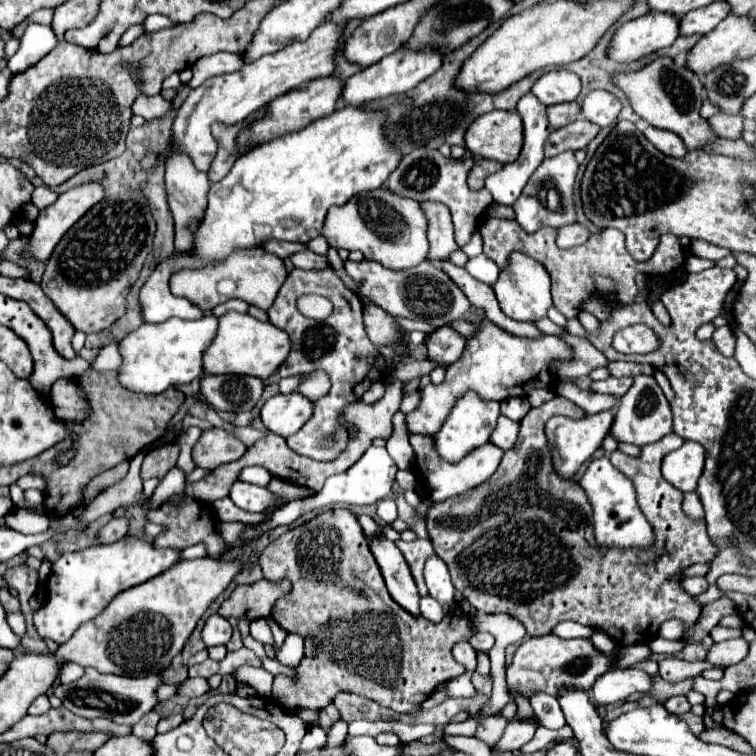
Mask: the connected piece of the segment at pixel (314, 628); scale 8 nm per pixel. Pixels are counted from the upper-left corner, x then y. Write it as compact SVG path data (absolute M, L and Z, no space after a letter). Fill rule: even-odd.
M336 508L320 514L318 518L282 534L260 554L260 566L264 578L270 582L290 580L292 590L276 600L272 608L272 618L290 634L314 636L316 658L304 658L296 668L298 678L290 680L286 676L276 676L272 686L272 696L286 710L292 708L312 708L320 710L328 706L338 692L352 692L368 700L378 702L398 714L420 712L424 700L438 684L450 682L466 672L452 656L452 646L458 640L468 640L474 634L474 626L464 616L446 616L442 622L434 624L426 618L414 618L402 610L388 594L386 584L374 556L370 554L368 540L350 510ZM314 572L324 572L322 580L314 578Z

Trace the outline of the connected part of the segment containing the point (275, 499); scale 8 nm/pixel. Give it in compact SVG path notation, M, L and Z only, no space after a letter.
M236 482L230 490L230 500L248 512L268 512L274 504L276 508L282 508L286 504L284 498L270 492L268 488L260 488L246 482Z

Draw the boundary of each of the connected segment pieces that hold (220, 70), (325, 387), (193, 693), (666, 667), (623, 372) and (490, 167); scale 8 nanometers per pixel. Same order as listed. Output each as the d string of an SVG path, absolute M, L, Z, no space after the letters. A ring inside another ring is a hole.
M218 52L212 56L204 56L200 58L194 66L192 66L192 80L188 82L190 88L198 88L204 80L216 76L216 74L224 74L224 72L234 72L240 70L244 66L242 62L242 54L230 54L230 52Z
M310 372L310 374L306 376L306 382L302 382L296 392L304 394L306 398L318 400L318 398L322 398L328 390L330 390L330 380L326 378L326 374L320 374L320 376L318 376L318 372Z
M188 678L182 682L180 688L180 696L188 696L188 698L200 698L208 692L208 682L204 678Z
M670 656L670 658L660 662L660 676L662 678L674 678L674 681L667 681L674 684L682 681L682 678L686 678L686 676L700 674L706 668L722 668L722 666L714 666L710 662L686 662L686 660L680 660L676 656Z
M613 361L609 362L608 372L610 376L638 376L638 374L648 374L652 376L655 373L655 368L648 364L640 364L635 362ZM610 368L618 368L617 370L610 370Z
M476 158L476 160L478 160L478 164L472 168L472 172L468 176L468 184L470 184L470 188L480 190L480 188L484 188L486 176L502 166L500 166L500 162L494 162L494 160L482 160L482 158Z

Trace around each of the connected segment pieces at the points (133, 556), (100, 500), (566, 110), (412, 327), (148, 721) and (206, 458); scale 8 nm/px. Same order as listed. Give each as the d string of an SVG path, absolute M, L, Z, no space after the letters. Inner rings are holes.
M134 534L124 536L114 544L94 544L78 552L62 554L56 564L52 564L52 574L44 584L44 604L34 612L34 628L40 638L62 644L74 634L80 624L94 620L116 594L170 570L178 562L178 550L156 548L154 542L148 542Z
M144 450L138 452L130 460L128 476L124 480L120 480L118 484L104 490L101 495L98 495L88 508L77 516L77 519L80 522L91 524L101 516L114 512L120 506L148 504L150 496L142 494L142 478L140 478L140 464L142 464L144 456L146 456ZM130 478L134 478L134 480L130 480Z
M568 102L568 104L552 104L548 108L548 120L550 120L550 126L556 130L556 128L562 128L570 122L574 122L580 114L580 106L578 102Z
M395 317L397 324L402 326L402 328L407 332L422 331L422 332L434 332L436 328L426 324L425 320L410 320L406 318Z
M150 710L150 712L146 712L142 718L140 718L140 722L132 728L132 734L134 736L140 736L140 738L144 738L144 740L152 740L154 736L156 736L156 724L160 722L160 714L158 714L158 710Z
M208 428L194 444L192 460L196 468L214 470L220 464L242 458L244 452L246 452L246 446L234 434L222 428Z

